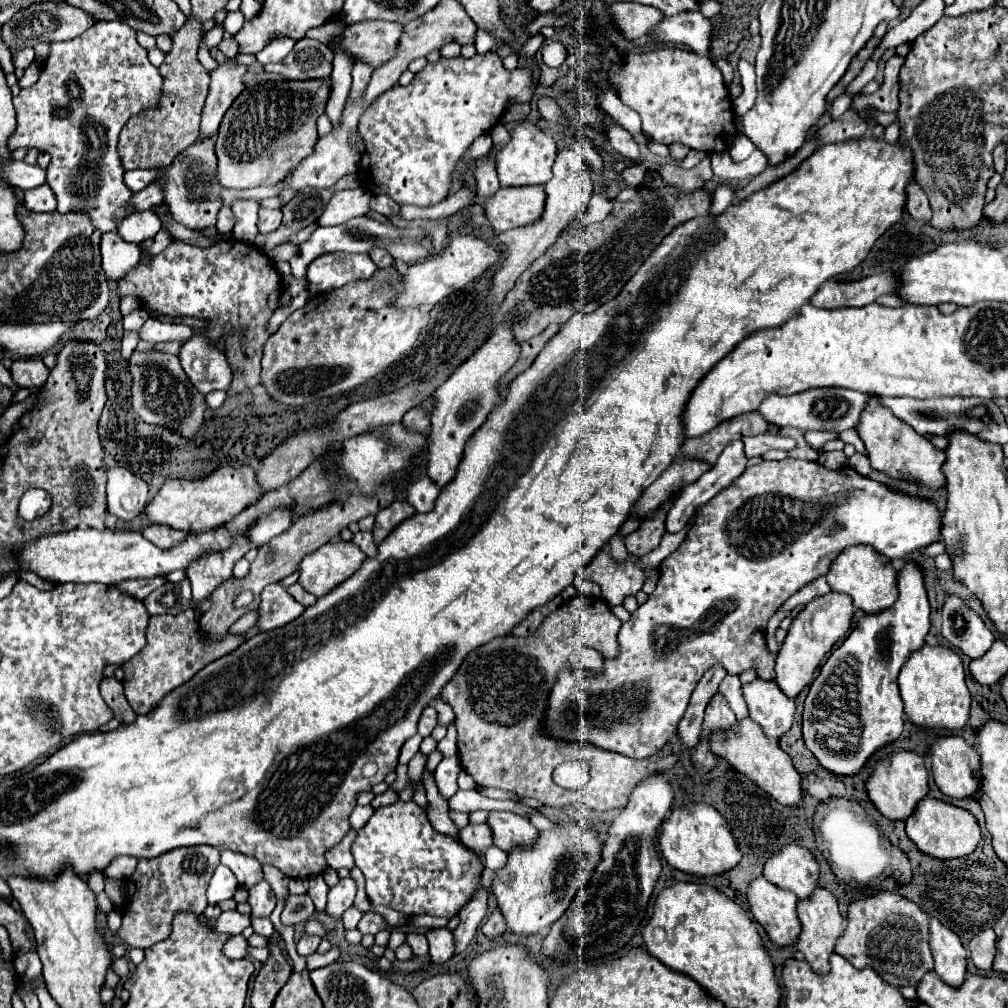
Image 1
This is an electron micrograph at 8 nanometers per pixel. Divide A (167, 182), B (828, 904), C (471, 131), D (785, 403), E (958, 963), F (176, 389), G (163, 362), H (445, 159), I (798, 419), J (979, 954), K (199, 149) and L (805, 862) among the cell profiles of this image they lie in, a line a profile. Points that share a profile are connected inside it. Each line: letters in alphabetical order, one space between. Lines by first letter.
A K
B
C H
D I
E
F G
J
L

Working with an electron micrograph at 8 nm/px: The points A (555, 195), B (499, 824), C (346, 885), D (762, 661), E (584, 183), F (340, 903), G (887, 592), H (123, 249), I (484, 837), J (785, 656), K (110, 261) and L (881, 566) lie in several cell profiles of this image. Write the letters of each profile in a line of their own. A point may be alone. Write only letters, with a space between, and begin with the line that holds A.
A E
B
C F
D
G L
H K
I
J

